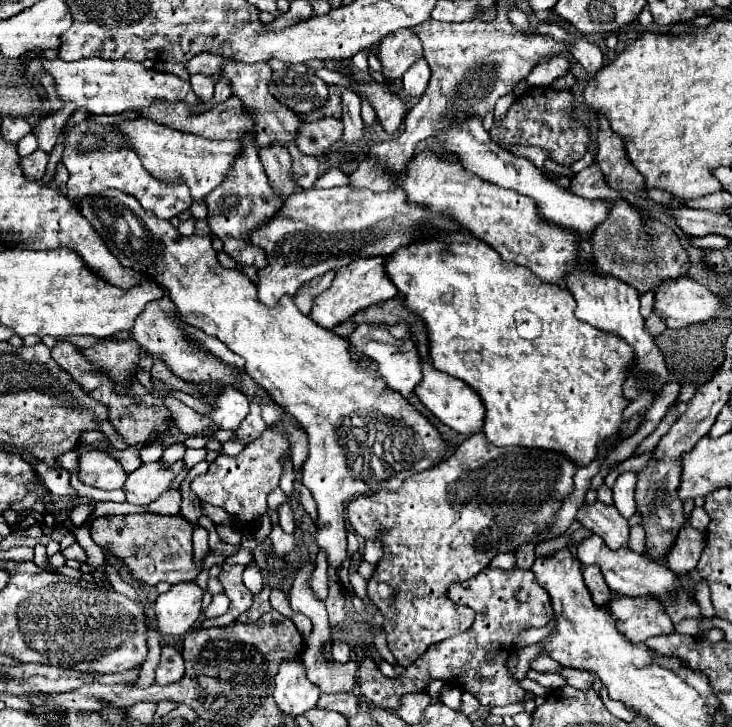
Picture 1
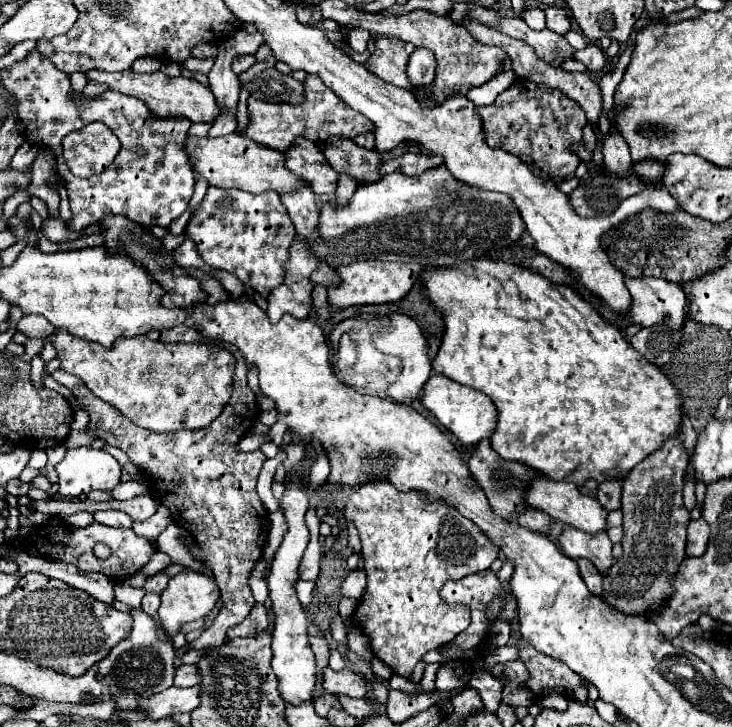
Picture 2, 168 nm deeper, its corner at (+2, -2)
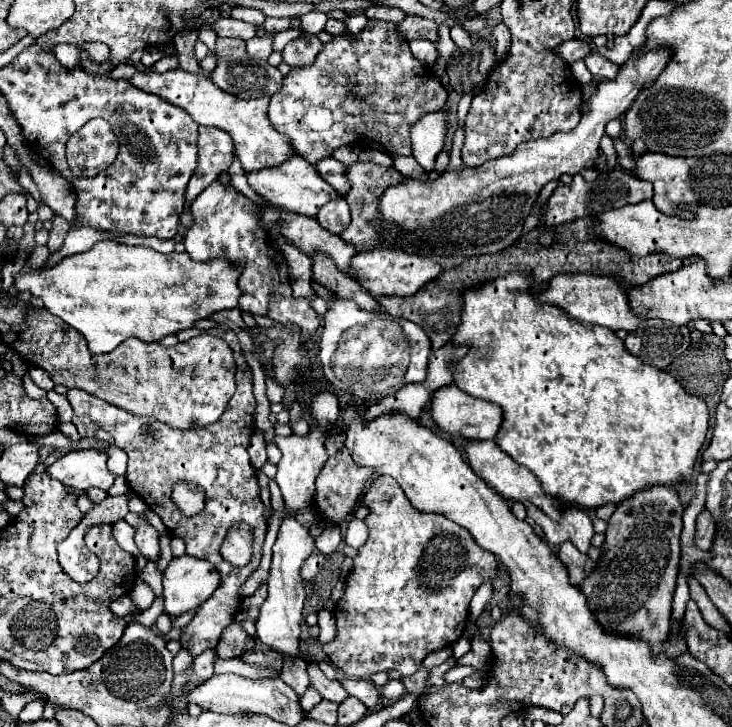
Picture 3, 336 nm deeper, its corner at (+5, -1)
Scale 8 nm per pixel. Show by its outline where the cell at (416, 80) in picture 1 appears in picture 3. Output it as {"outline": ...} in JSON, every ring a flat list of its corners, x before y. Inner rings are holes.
{"outline":[[413,40,413,42,409,42,409,44,411,44,413,56,415,56,423,66,433,66,433,64,435,64,435,60,437,60,437,56,439,56,435,44,425,42,425,40]]}

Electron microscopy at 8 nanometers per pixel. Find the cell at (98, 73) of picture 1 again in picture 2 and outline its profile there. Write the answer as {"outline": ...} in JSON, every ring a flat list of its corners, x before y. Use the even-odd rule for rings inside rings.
{"outline":[[126,69,126,71,120,71,120,73,88,71,86,79,88,81,98,81,98,83,106,83,114,91,120,91,124,95,132,95,132,97,142,99,160,117,182,115,182,117,186,117,186,119,190,119,194,123,198,123,198,121,200,123,212,123,216,117,222,115,222,109,218,107,216,97,212,95,210,87,198,83,192,77,184,77,184,75,168,77,162,71,156,71,156,73,134,73,132,69]]}

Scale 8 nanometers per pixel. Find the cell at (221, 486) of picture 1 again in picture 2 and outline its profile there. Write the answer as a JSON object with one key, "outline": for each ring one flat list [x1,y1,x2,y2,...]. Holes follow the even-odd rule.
{"outline":[[234,347,232,353,236,357,232,397,220,413,220,417,216,419,216,423,198,431,154,433,148,429,140,429,128,417,120,415,116,407,96,399,78,377,62,369,52,373,52,377,60,385,72,391,78,405,88,413,90,421,86,425,86,431,122,449,130,457,130,461,148,477,146,481,150,483,150,491,156,491,152,493,152,497,170,511,176,525,192,533,202,553,202,563,212,571,220,587,222,607,212,625,204,627,202,635,194,641,194,649,220,647,224,643,226,631,242,623,250,609,256,605,246,581,250,577,250,571,262,557,262,549,270,531,268,511,264,509,256,493,258,473,266,457,260,449,252,453,236,451,238,441,256,423,258,407,256,395,250,391,246,383,248,367,244,363,244,357,240,355,240,351,234,351]]}

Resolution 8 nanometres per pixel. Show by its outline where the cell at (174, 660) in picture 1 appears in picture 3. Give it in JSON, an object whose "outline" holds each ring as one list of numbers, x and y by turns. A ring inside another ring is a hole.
{"outline":[[207,650,199,656,193,658,193,664,191,664,191,672,195,678,199,680,207,680,213,676,213,658,215,658,215,652,213,650]]}

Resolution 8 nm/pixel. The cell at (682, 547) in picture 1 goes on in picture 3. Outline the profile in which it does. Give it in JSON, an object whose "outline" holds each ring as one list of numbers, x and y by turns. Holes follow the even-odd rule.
{"outline":[[703,510,697,516,697,530,695,530,695,544,701,550,709,550,711,542,713,542,713,534,715,534,715,526,711,520,711,514,707,510]]}

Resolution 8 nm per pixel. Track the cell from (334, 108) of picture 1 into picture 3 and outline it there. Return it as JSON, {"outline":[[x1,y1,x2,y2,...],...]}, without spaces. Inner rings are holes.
{"outline":[[369,20,361,34,355,36,355,40,349,40,347,34,335,36,333,42,325,44,325,50,321,52,321,58,313,62,313,66,301,66,293,68,289,76,283,80,283,90,277,92,271,98,269,104,269,120,273,128,279,134,285,134,291,140,291,148,297,156,305,158,307,162,315,164,317,160,331,156,335,148,349,144,349,142,361,142,363,146,381,148,387,154,411,154,411,126,427,112,437,112,447,102,447,90,435,76,435,72,427,66,421,66,411,50,409,42,397,34,397,28,393,22,383,20],[349,78,357,82,357,94,361,98,369,98,369,102,357,102,355,98,349,98]]}

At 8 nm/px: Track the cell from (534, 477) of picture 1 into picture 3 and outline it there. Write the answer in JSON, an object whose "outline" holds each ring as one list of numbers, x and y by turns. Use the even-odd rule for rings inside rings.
{"outline":[[377,476,363,494,361,504,369,508,365,518,369,538,359,548,355,566,347,576,345,594,335,606,337,638,331,644,323,644,323,650,349,678,369,676,381,670,399,670,403,676,411,676,421,668,429,652,445,648,463,636,471,596,485,578,495,578,497,558,481,550,469,530,441,514,425,514,411,506,403,490,389,476]]}

